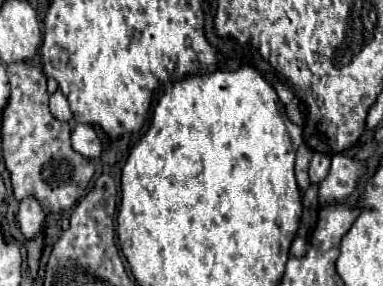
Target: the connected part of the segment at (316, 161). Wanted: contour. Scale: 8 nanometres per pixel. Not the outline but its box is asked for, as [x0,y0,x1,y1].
[308,153,330,183]

